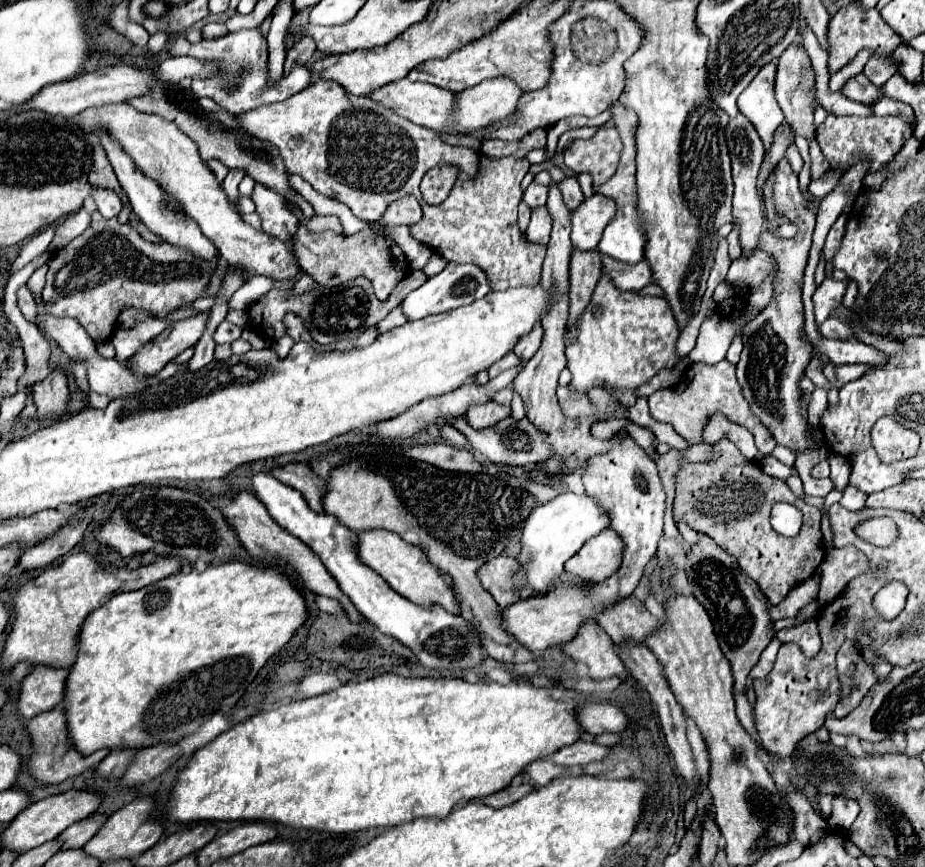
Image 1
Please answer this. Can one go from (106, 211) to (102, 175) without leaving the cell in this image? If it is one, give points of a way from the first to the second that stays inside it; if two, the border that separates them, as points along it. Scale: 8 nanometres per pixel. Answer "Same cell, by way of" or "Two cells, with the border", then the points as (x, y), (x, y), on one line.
Two cells, with the border (92, 188), (110, 189), (111, 191), (114, 191), (119, 196), (119, 199), (122, 201), (123, 204)

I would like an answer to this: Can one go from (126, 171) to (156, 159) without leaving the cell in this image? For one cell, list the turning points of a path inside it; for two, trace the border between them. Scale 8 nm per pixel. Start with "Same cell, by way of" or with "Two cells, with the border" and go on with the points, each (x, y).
Two cells, with the border (120, 144), (129, 154), (129, 157), (133, 159), (134, 164), (137, 164), (137, 167), (150, 180), (156, 181), (162, 187)

